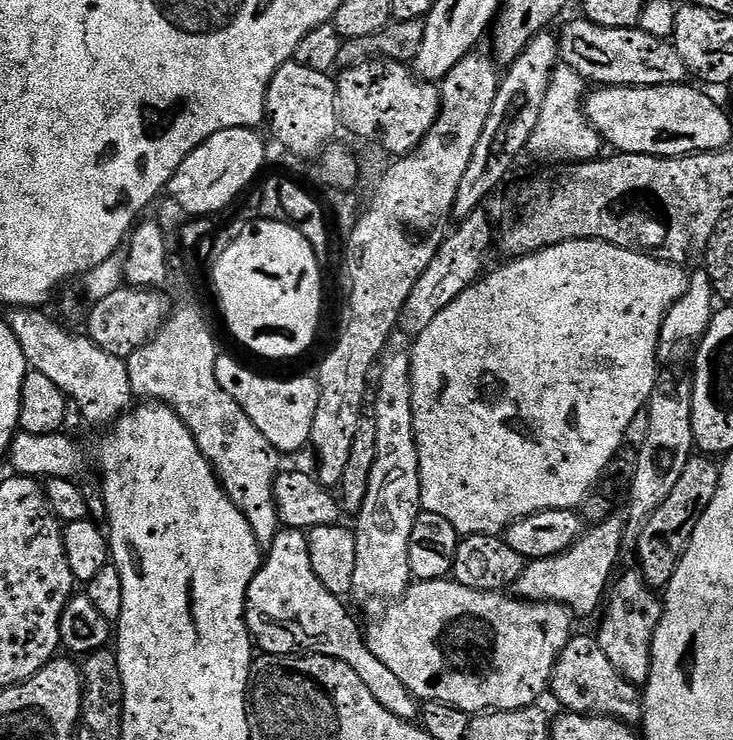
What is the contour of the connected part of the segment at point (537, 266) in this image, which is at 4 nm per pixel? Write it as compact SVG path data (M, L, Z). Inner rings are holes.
M571 240L544 248L529 256L517 256L504 262L501 268L481 275L422 334L415 337L412 357L412 402L414 404L414 434L420 459L420 506L430 514L446 518L456 533L466 536L500 536L515 520L545 512L551 508L576 510L589 492L601 483L604 471L617 459L624 444L624 431L634 414L645 411L656 386L657 352L663 320L668 312L688 292L690 276L679 264L656 260L643 252L631 252L601 240Z

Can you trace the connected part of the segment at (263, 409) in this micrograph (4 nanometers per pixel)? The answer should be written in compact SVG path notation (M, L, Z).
M220 354L216 358L216 377L218 386L222 386L222 390L226 390L226 394L230 394L234 402L238 402L238 406L242 406L246 418L250 418L250 422L254 422L254 426L262 430L266 442L270 442L277 452L281 454L296 452L303 444L305 447L309 443L310 426L314 426L314 410L318 410L320 393L320 388L311 375L296 376L293 380L275 380L272 376L259 376L258 373L251 372L246 365L239 364L232 356Z

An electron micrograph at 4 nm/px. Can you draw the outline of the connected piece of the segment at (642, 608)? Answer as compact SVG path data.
M632 570L625 576L617 575L613 579L599 617L600 632L597 631L595 637L606 658L610 658L614 670L618 670L618 674L622 674L622 678L626 678L631 684L643 686L650 678L654 630L658 630L658 622L663 613L661 597L644 581L639 571Z

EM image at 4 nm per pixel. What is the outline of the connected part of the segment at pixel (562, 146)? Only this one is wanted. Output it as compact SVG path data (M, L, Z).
M557 63L550 78L550 86L546 90L546 102L542 102L540 107L538 126L534 126L534 134L530 138L527 151L573 156L572 160L576 162L597 159L601 155L602 137L599 130L588 122L588 115L582 107L585 96L586 81L569 64Z

